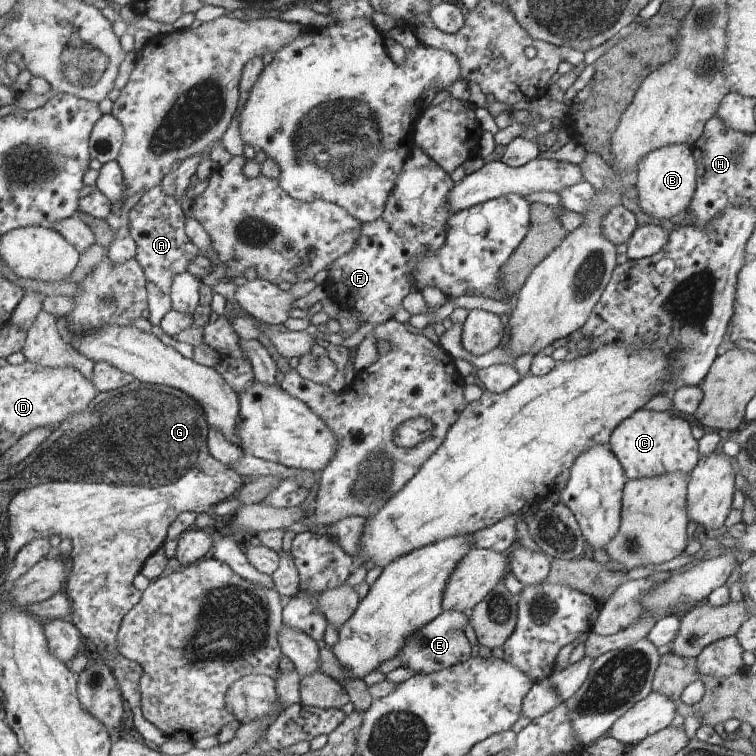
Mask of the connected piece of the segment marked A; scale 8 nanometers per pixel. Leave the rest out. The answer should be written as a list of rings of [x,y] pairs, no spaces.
[[[161,185],[148,190],[129,212],[129,231],[137,243],[137,262],[148,278],[148,320],[152,327],[160,326],[161,320],[171,312],[171,286],[177,274],[185,272],[192,260],[200,254],[197,246],[185,232],[187,216],[180,201],[165,194]]]

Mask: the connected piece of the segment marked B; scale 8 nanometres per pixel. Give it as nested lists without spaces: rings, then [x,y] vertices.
[[[673,144],[659,148],[649,154],[637,172],[638,204],[651,218],[661,222],[679,216],[685,212],[695,196],[697,190],[698,164],[692,146],[687,144]]]

